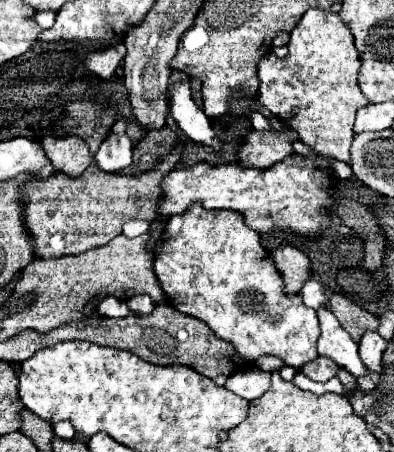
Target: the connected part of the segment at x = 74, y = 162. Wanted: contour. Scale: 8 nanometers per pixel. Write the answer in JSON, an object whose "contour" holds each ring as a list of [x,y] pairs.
{"contour":[[[46,136],[42,140],[42,148],[46,150],[46,156],[50,158],[54,170],[72,178],[80,176],[94,160],[88,144],[80,140],[80,136]]]}

